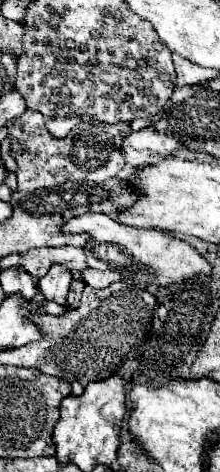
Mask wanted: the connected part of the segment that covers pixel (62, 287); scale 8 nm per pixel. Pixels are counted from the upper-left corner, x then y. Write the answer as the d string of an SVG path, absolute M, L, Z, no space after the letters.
M52 265L48 273L36 281L36 287L46 299L58 305L66 305L70 281L72 281L72 273L64 265Z

